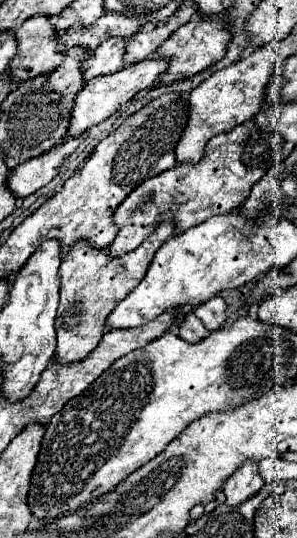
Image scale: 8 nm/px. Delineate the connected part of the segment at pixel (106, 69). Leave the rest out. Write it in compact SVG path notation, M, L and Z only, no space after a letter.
M117 37L101 41L101 45L95 51L91 51L81 65L85 83L95 75L109 75L109 73L121 71L125 67L123 63L125 45L127 45L127 39L117 39Z

